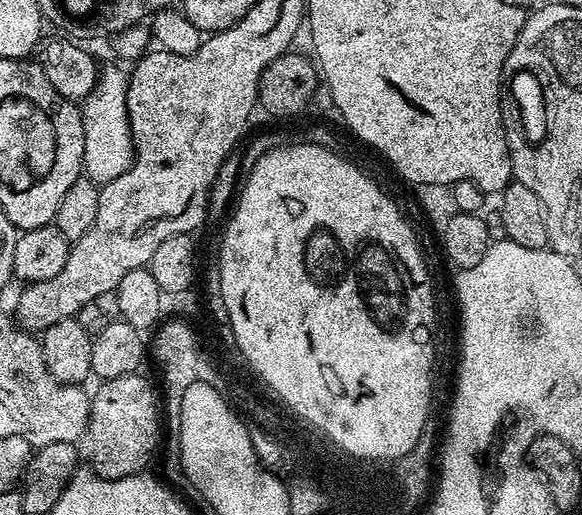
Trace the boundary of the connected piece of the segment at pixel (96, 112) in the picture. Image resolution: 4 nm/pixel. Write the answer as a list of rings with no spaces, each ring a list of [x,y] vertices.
[[[105,65],[98,71],[98,82],[92,92],[81,102],[85,128],[85,156],[83,169],[86,177],[96,184],[121,176],[131,166],[135,145],[131,142],[131,125],[127,115],[127,84],[129,78],[115,66]]]

